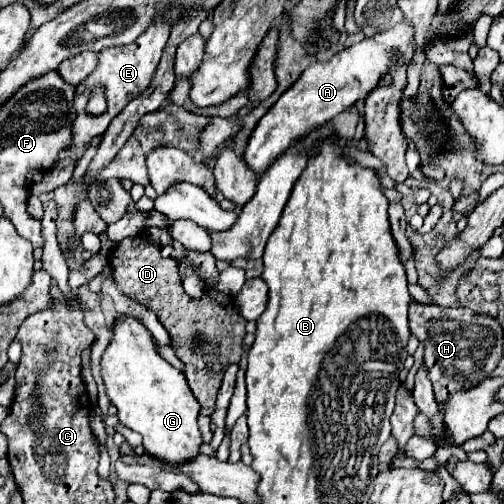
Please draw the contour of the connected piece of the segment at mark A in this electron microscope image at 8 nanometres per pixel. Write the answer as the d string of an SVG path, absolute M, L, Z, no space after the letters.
M403 20L389 30L375 34L373 38L365 38L359 44L341 50L327 62L313 62L257 124L245 150L245 162L249 168L261 174L273 160L277 160L277 156L285 152L285 148L289 148L289 144L333 120L337 114L351 108L357 100L363 100L373 88L383 84L393 64L409 66L417 48L419 46L413 38L413 26Z

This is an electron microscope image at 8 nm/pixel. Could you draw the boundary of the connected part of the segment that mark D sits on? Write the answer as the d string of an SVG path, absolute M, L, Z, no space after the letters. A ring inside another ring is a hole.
M145 234L121 240L109 254L115 282L121 292L137 298L141 304L145 304L149 310L157 314L159 322L165 326L165 330L171 336L171 346L175 348L177 358L185 364L185 378L189 382L193 396L201 404L201 414L211 416L225 368L231 362L241 360L247 320L237 314L233 298L217 292L215 288L205 290L205 294L197 300L189 298L183 292L181 278L177 272L177 262L173 258L163 258L159 248L161 246L151 242L149 236ZM195 338L199 346L191 348L191 342Z

